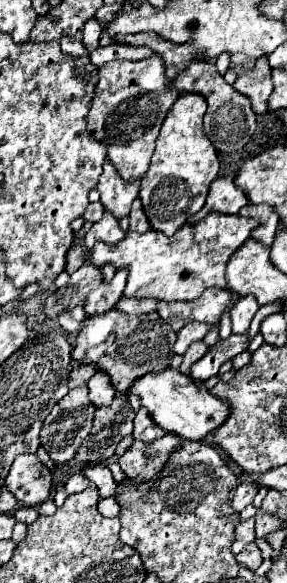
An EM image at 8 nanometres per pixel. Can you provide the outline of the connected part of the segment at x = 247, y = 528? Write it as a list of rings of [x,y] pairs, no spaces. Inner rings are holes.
[[[248,519],[248,521],[242,521],[238,527],[236,527],[236,539],[234,539],[234,547],[232,547],[232,553],[238,555],[240,551],[244,551],[244,547],[248,543],[252,543],[256,539],[256,531],[254,531],[254,519]]]

